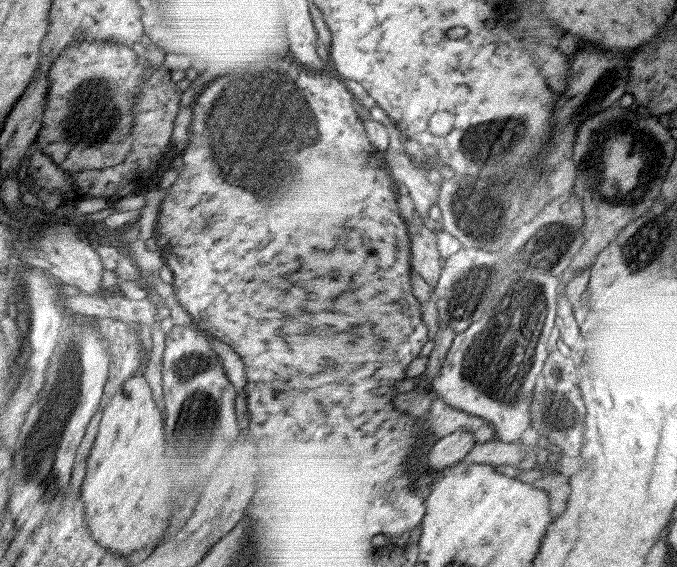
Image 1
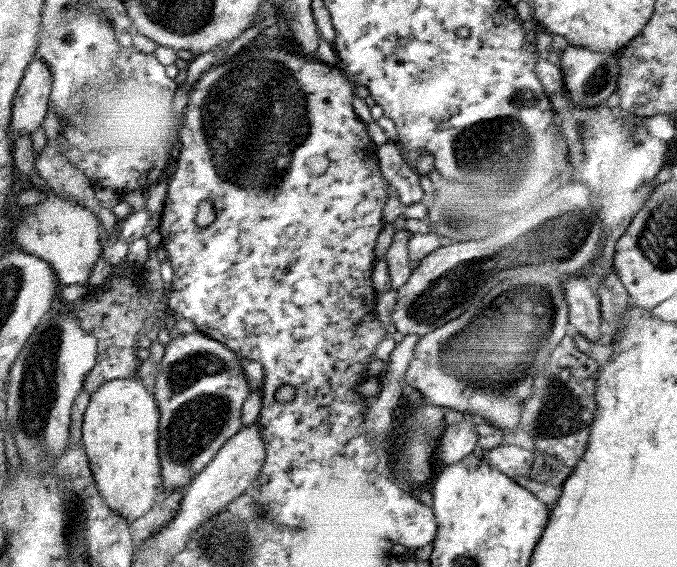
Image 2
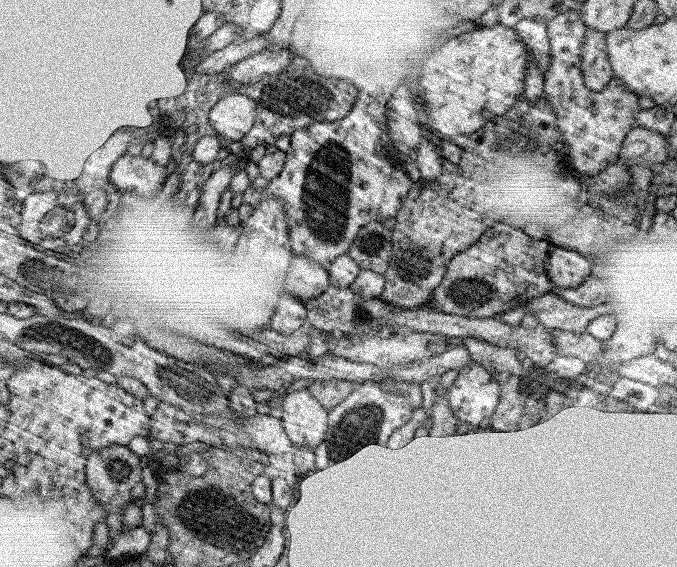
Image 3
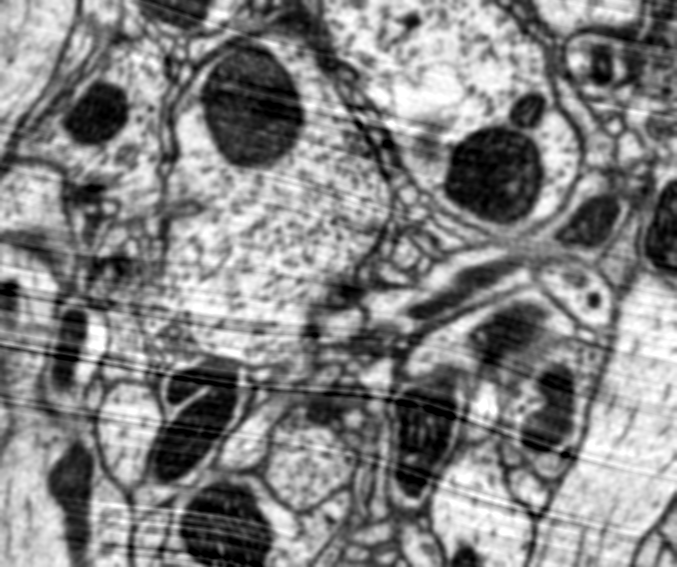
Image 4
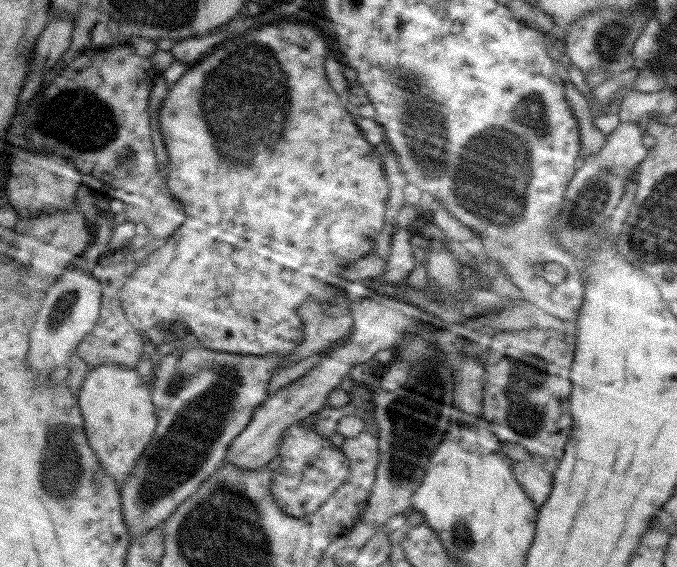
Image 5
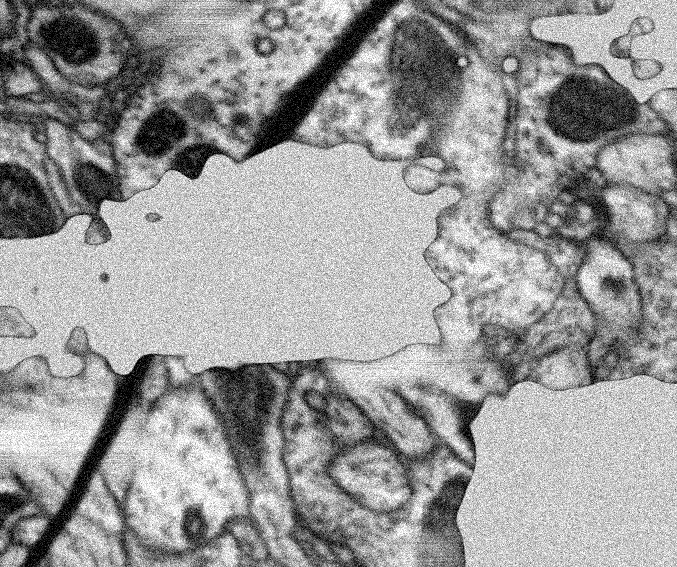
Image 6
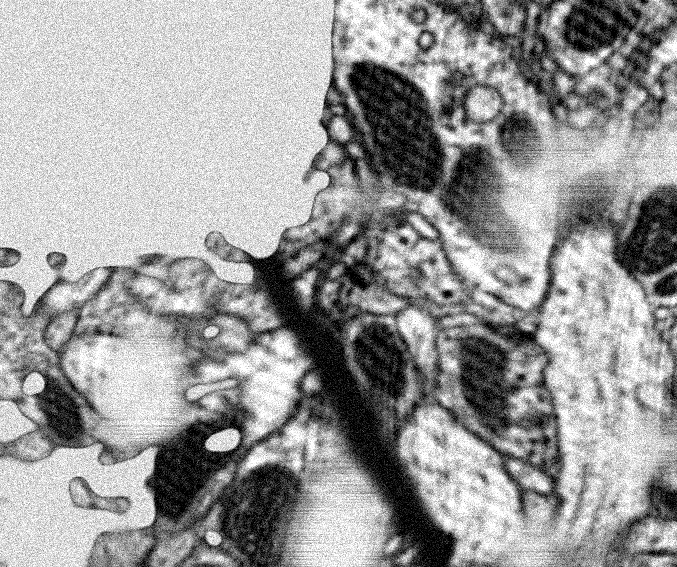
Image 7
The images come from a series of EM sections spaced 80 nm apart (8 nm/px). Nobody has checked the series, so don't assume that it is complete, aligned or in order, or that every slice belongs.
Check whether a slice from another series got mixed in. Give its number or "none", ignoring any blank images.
3

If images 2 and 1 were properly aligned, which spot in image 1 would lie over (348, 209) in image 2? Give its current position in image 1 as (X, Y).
(364, 209)

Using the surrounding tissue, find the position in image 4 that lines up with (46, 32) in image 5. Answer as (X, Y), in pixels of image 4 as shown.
(81, 17)

